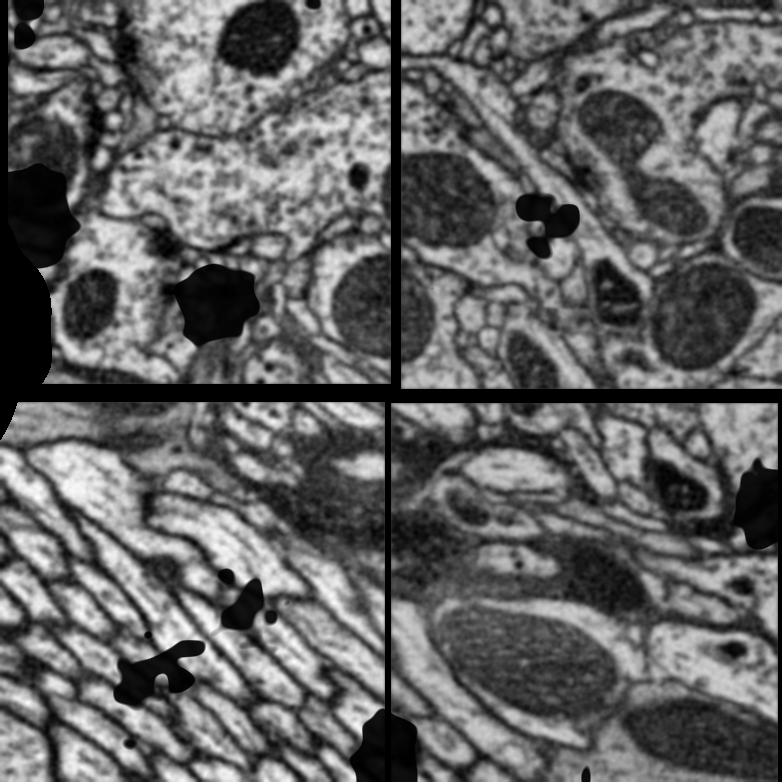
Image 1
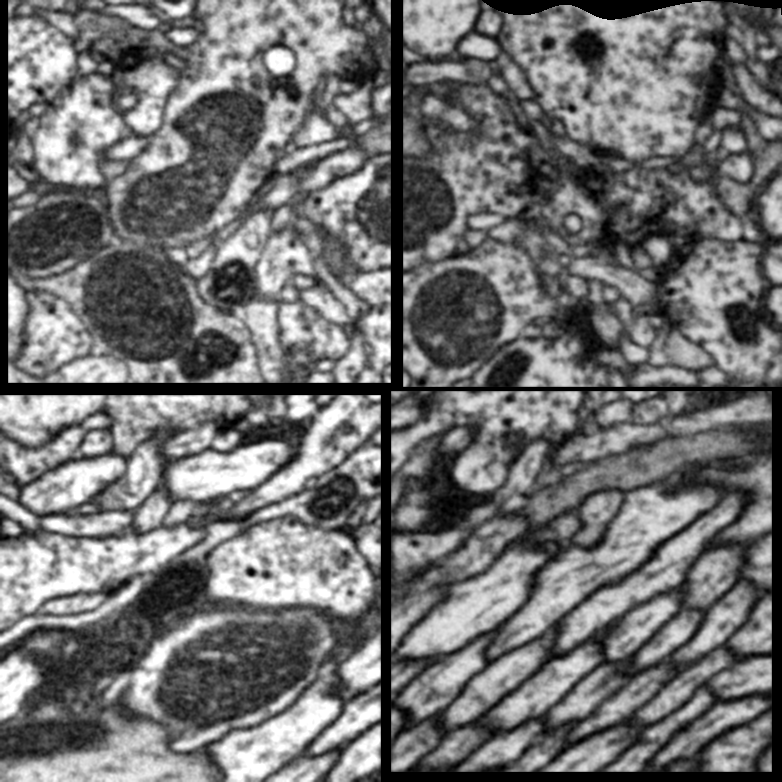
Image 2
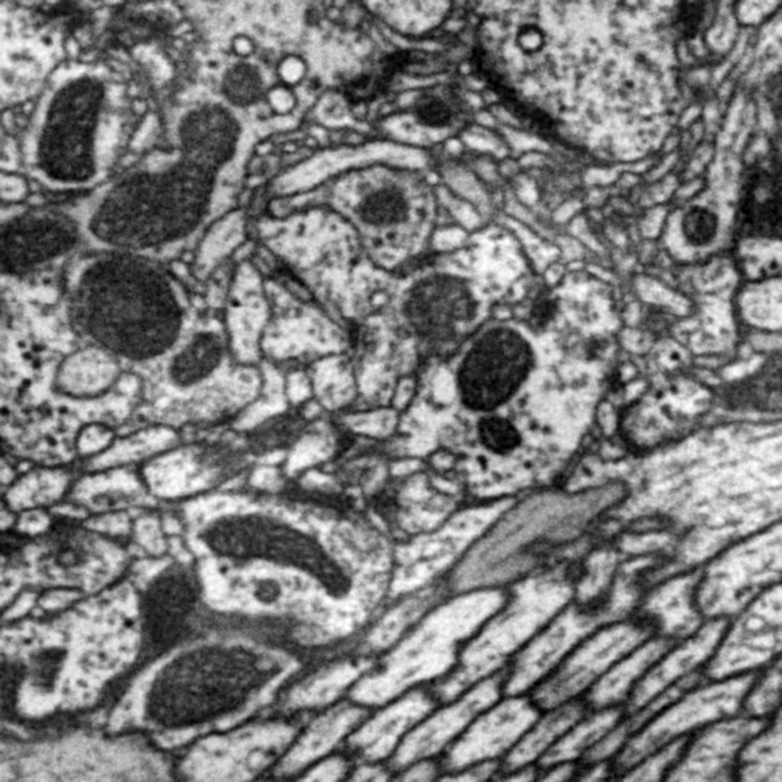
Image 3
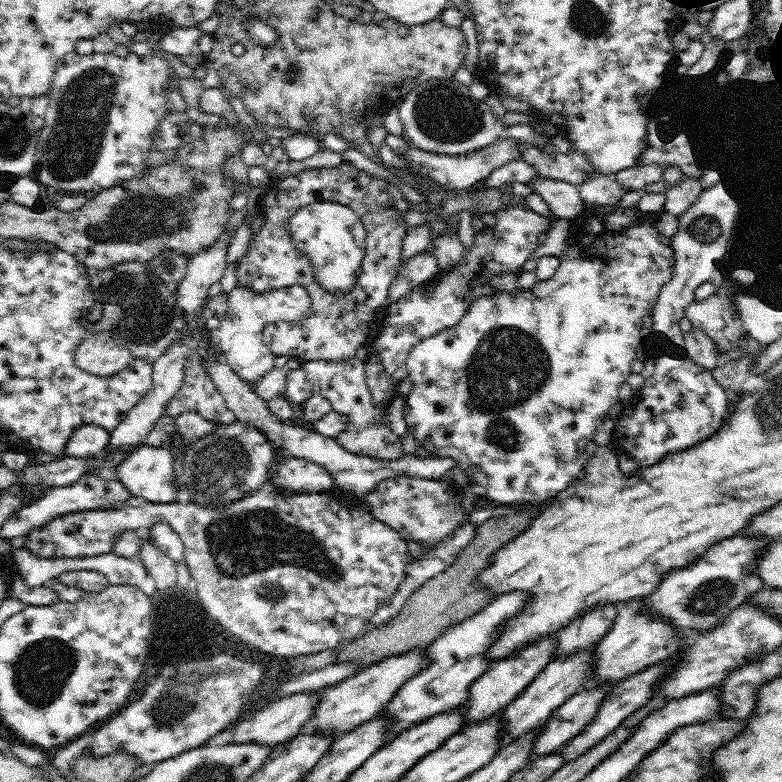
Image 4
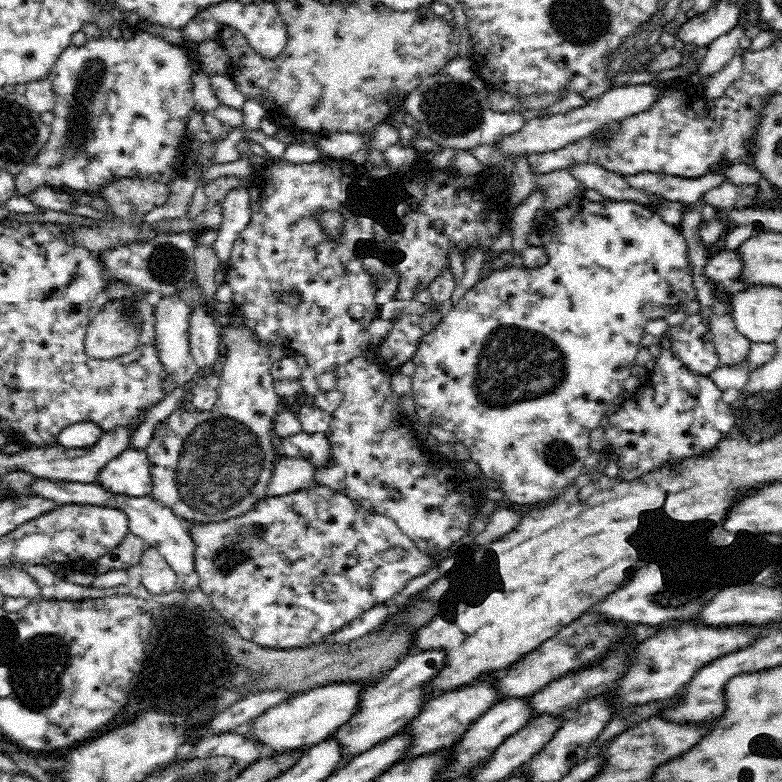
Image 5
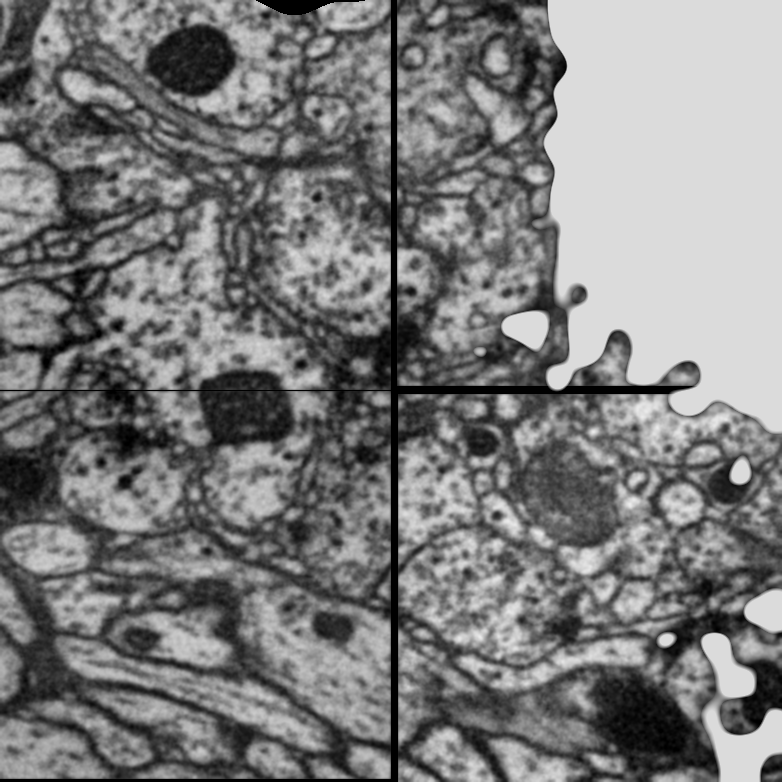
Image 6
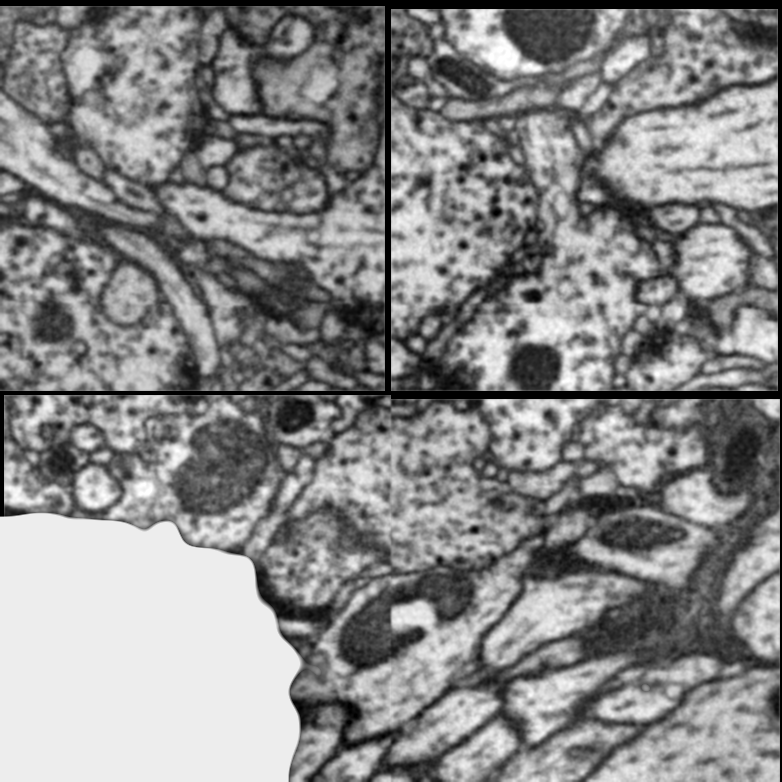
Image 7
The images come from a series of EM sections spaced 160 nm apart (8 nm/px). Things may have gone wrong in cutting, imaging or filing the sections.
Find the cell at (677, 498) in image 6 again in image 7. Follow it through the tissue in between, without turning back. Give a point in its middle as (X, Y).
(95, 491)

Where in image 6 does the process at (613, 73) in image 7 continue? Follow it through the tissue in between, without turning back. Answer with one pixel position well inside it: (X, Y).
(80, 86)

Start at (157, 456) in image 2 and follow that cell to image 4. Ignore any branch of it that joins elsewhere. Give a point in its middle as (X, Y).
(91, 493)

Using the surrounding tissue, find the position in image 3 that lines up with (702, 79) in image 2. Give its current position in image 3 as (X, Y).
(685, 77)

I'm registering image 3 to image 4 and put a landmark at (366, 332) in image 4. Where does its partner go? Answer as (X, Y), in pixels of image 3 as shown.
(361, 327)

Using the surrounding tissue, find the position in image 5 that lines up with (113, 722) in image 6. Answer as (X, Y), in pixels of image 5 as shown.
(680, 673)

